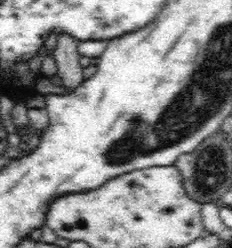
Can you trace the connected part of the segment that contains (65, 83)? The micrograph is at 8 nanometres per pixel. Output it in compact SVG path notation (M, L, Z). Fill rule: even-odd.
M68 34L58 35L58 43L51 56L58 64L58 77L62 80L62 88L75 90L83 83L83 67L80 65L78 45L80 42Z

